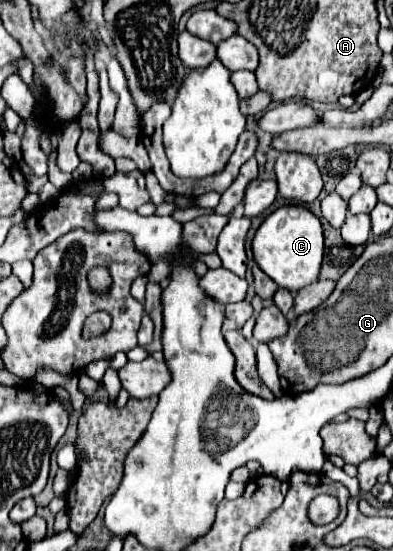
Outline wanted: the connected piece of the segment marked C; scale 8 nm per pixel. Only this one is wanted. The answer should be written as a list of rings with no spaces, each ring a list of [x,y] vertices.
[[[299,204],[281,206],[261,222],[261,226],[253,236],[251,250],[255,262],[271,280],[277,282],[281,288],[289,288],[289,292],[295,294],[297,290],[309,286],[313,280],[319,278],[321,260],[323,260],[321,222],[305,206]]]

